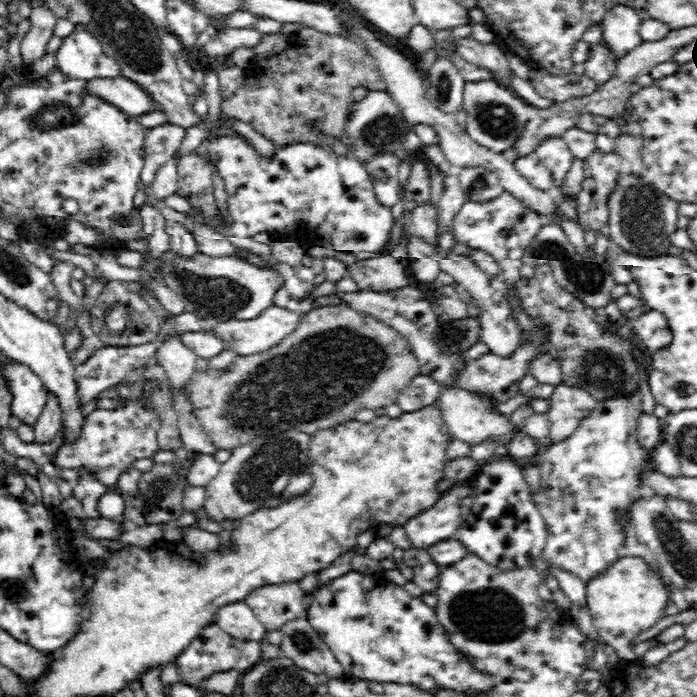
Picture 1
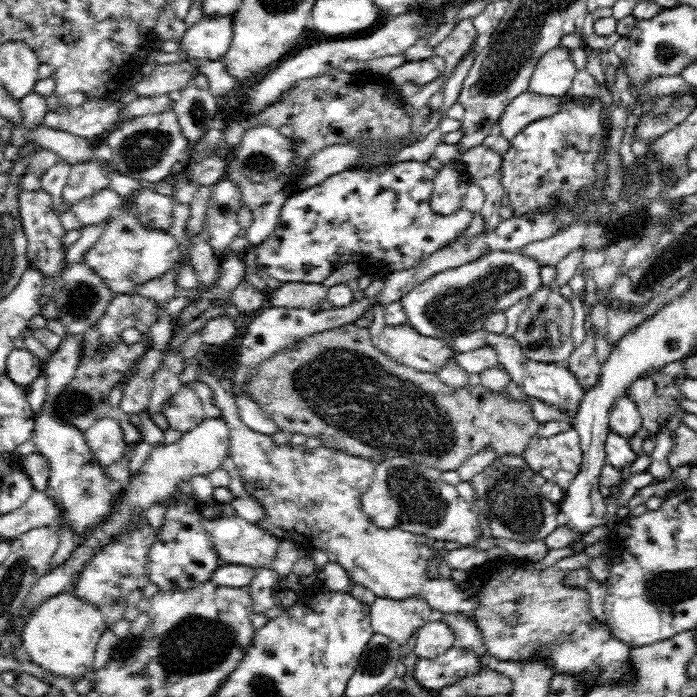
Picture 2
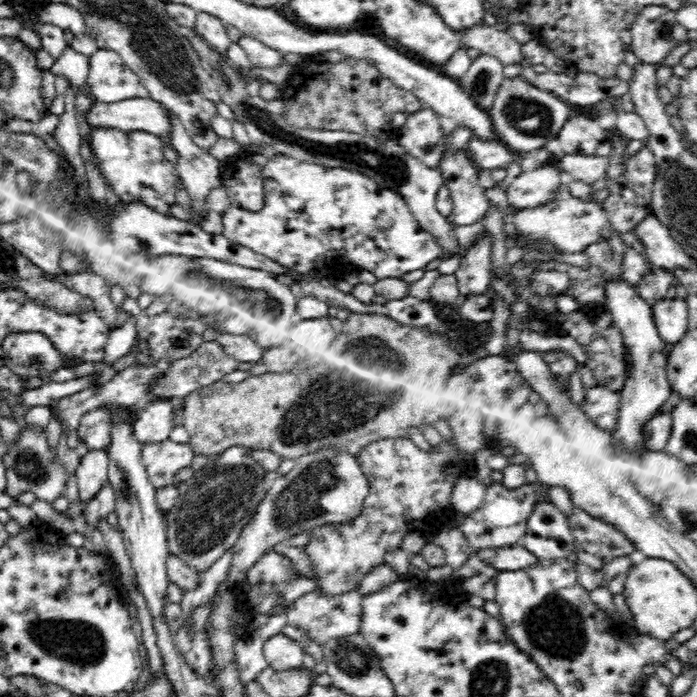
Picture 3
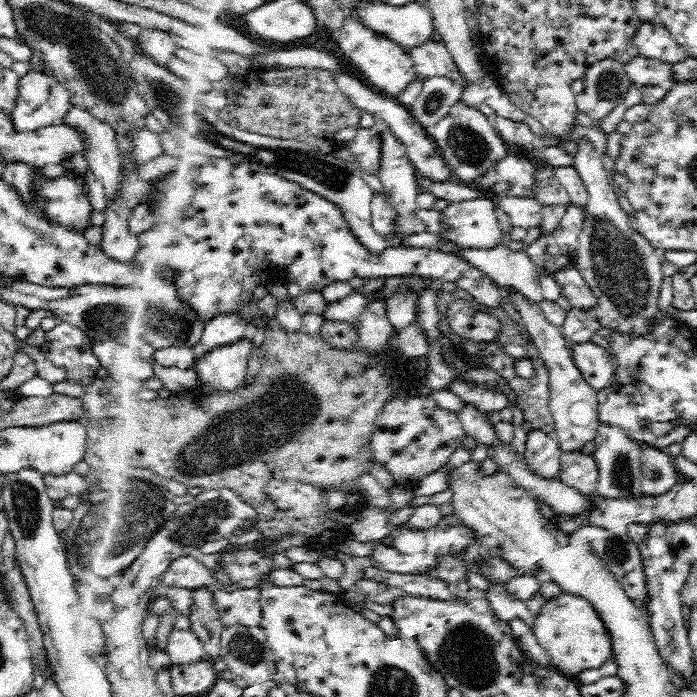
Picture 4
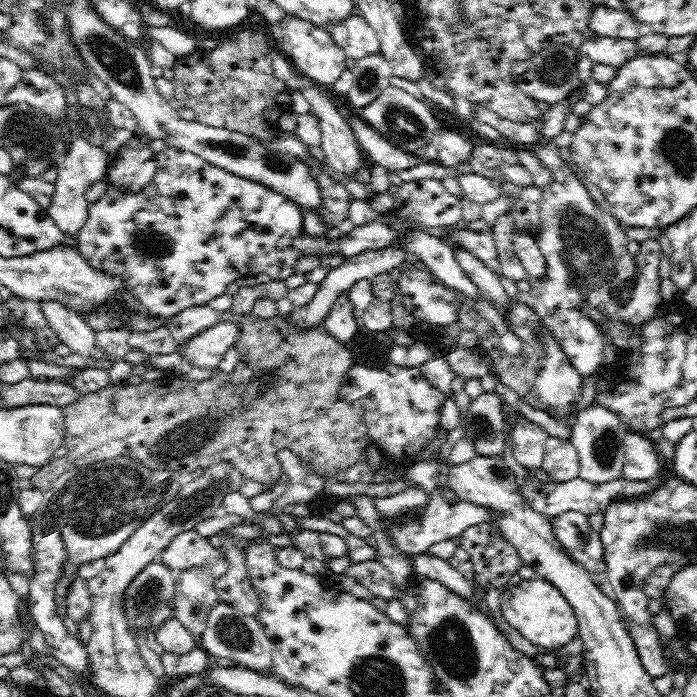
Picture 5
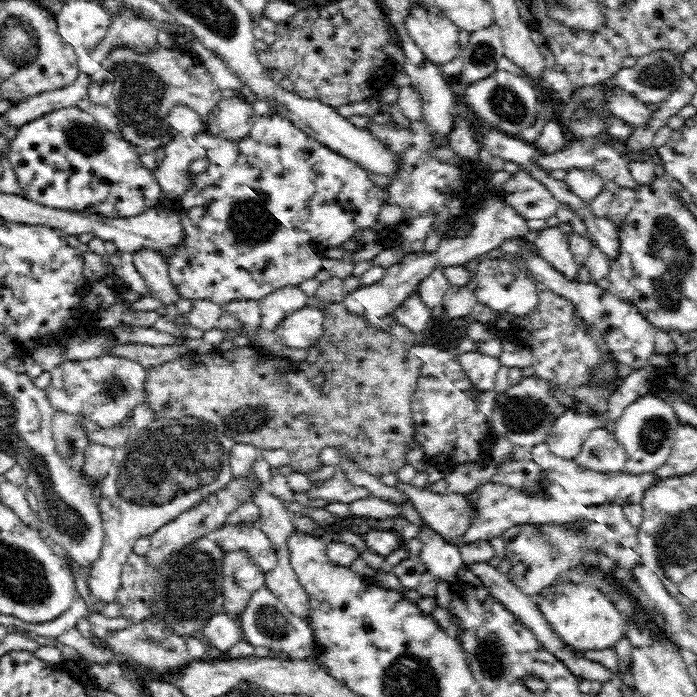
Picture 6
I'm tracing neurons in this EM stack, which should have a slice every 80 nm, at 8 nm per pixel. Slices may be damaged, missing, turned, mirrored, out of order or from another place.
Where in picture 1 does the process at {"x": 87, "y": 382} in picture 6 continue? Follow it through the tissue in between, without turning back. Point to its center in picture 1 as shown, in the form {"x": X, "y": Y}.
{"x": 30, "y": 394}

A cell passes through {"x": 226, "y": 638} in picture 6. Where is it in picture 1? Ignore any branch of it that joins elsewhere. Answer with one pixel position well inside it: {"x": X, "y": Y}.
{"x": 237, "y": 618}

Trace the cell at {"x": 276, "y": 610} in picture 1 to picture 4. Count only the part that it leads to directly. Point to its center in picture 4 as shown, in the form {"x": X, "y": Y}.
{"x": 242, "y": 607}

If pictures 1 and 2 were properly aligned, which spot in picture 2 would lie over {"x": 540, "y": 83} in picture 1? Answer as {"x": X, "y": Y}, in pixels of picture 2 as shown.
{"x": 94, "y": 112}

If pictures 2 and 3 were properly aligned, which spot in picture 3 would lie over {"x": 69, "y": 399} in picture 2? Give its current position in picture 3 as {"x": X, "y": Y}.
{"x": 632, "y": 359}

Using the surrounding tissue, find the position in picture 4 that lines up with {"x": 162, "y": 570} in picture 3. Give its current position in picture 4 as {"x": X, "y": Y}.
{"x": 63, "y": 587}

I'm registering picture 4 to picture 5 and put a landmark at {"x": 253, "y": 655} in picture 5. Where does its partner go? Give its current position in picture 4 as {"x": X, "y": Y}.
{"x": 261, "y": 665}

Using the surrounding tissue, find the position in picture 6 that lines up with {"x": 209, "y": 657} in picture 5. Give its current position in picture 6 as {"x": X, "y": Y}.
{"x": 250, "y": 649}

